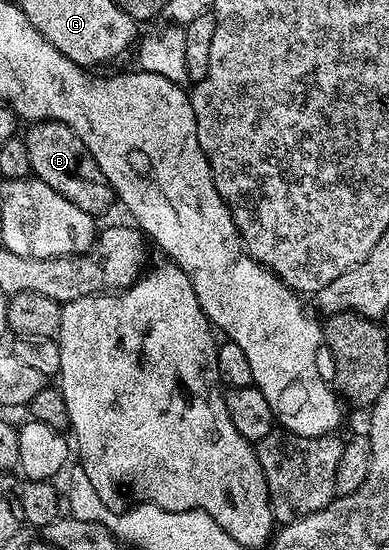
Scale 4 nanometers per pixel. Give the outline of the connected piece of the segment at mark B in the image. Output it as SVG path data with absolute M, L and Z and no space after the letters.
M44 119L31 122L27 127L30 128L24 134L24 142L33 178L44 181L44 185L56 189L60 197L68 197L72 205L84 209L89 215L101 217L110 206L115 206L115 193L106 182L104 173L100 173L100 165L96 165L92 153L86 151L84 141L80 141L68 125Z

